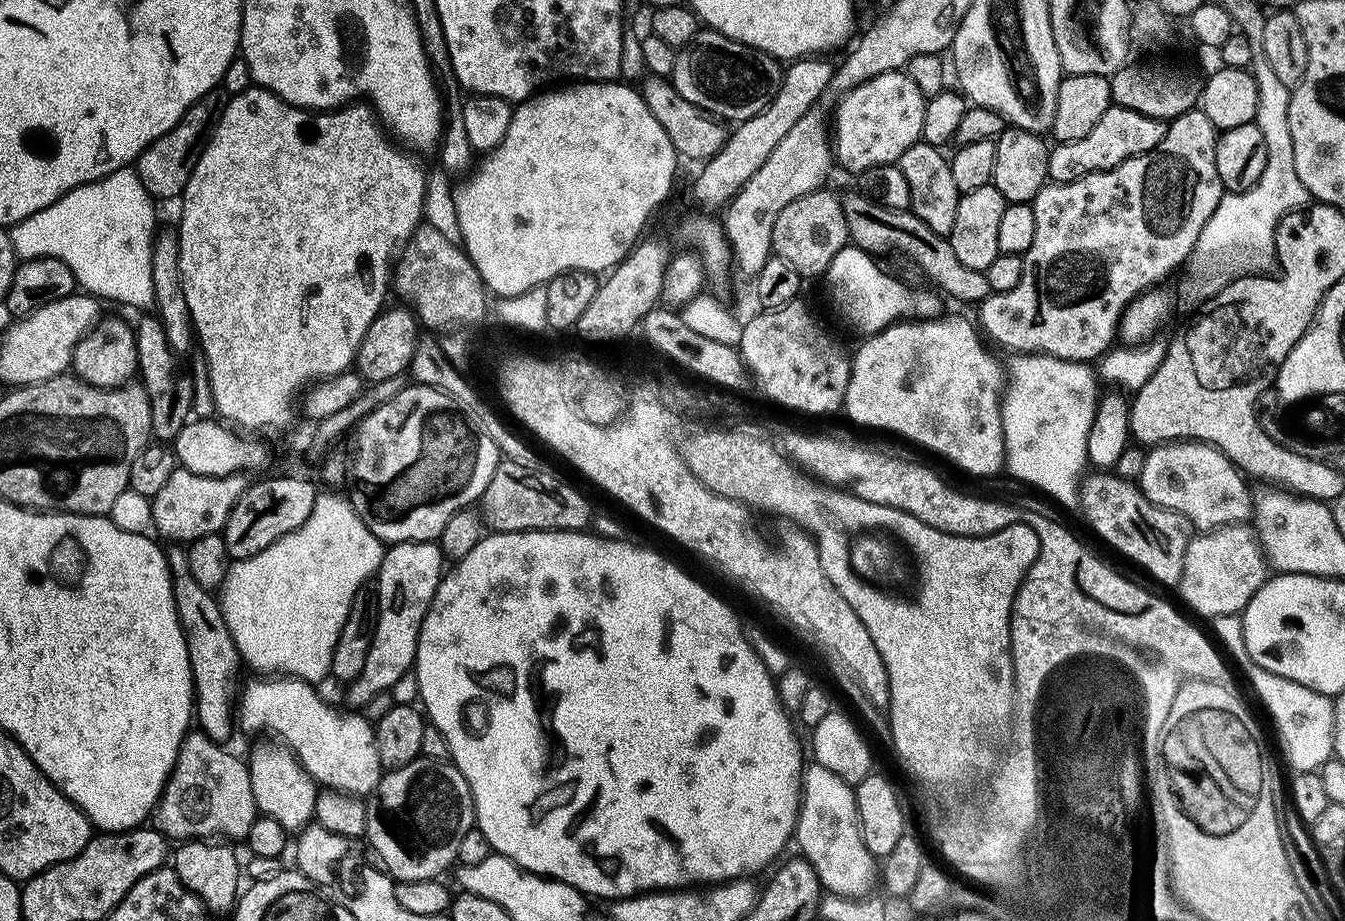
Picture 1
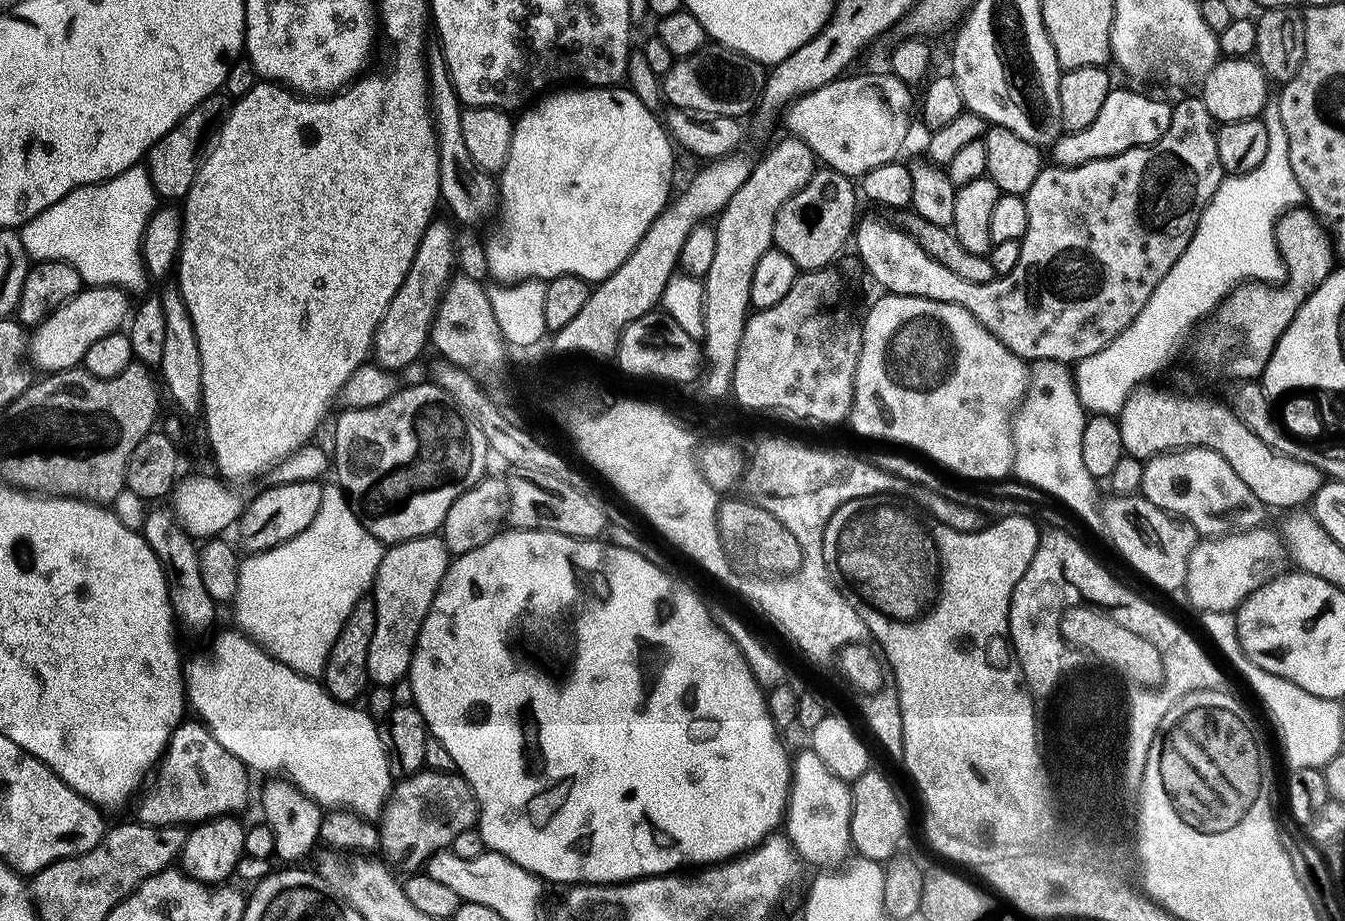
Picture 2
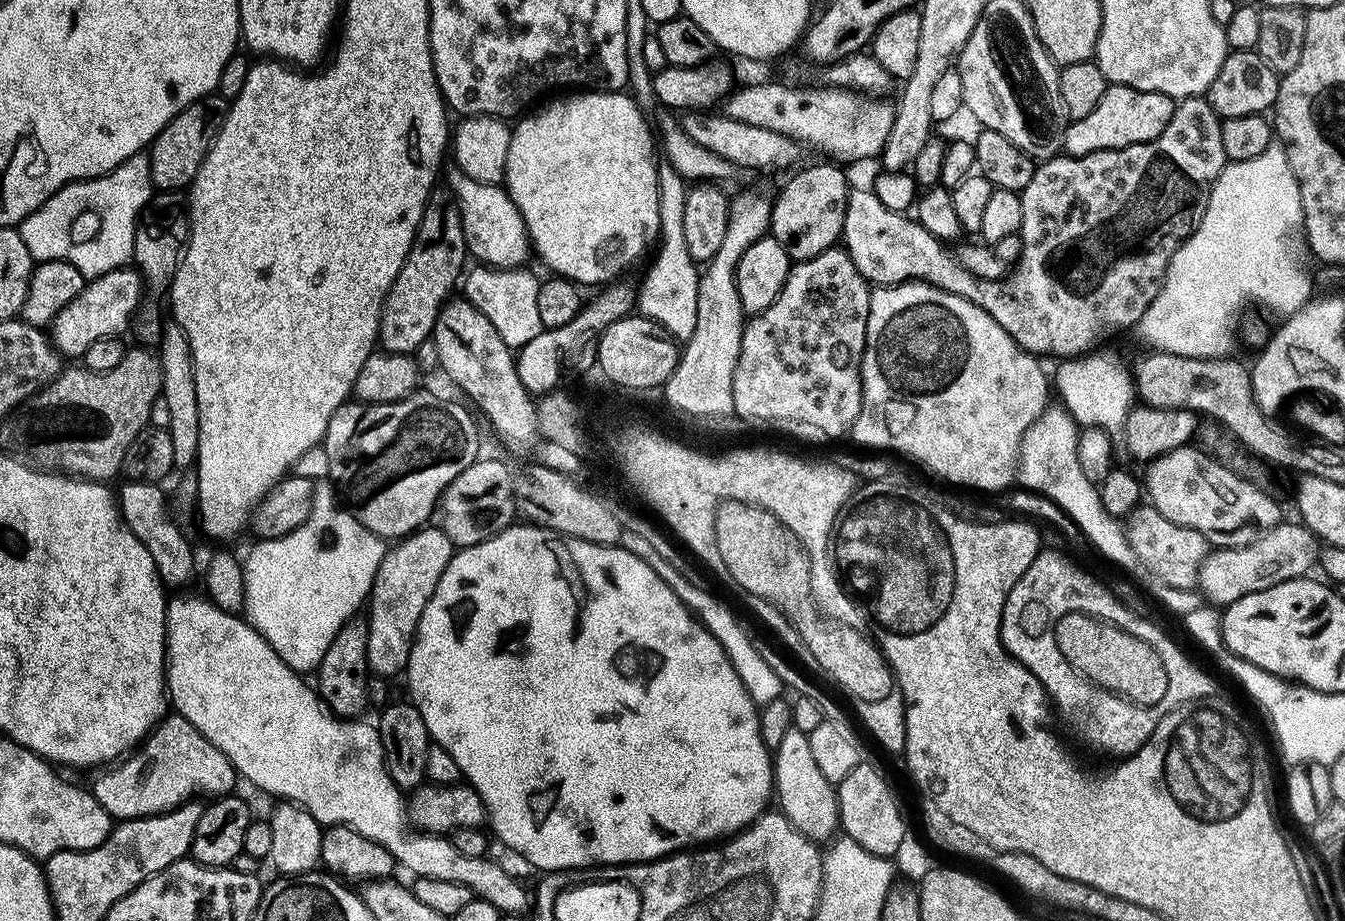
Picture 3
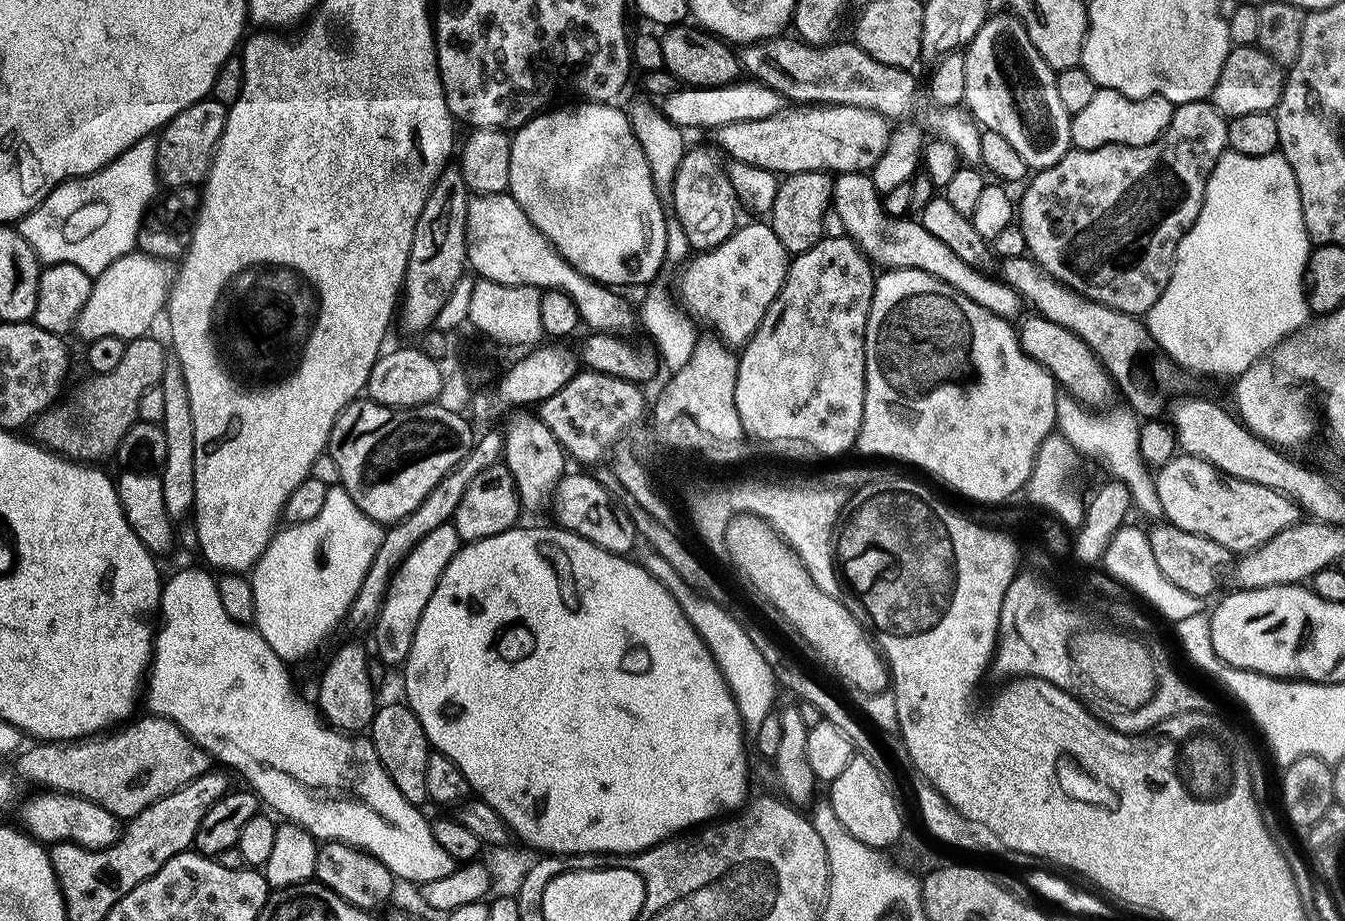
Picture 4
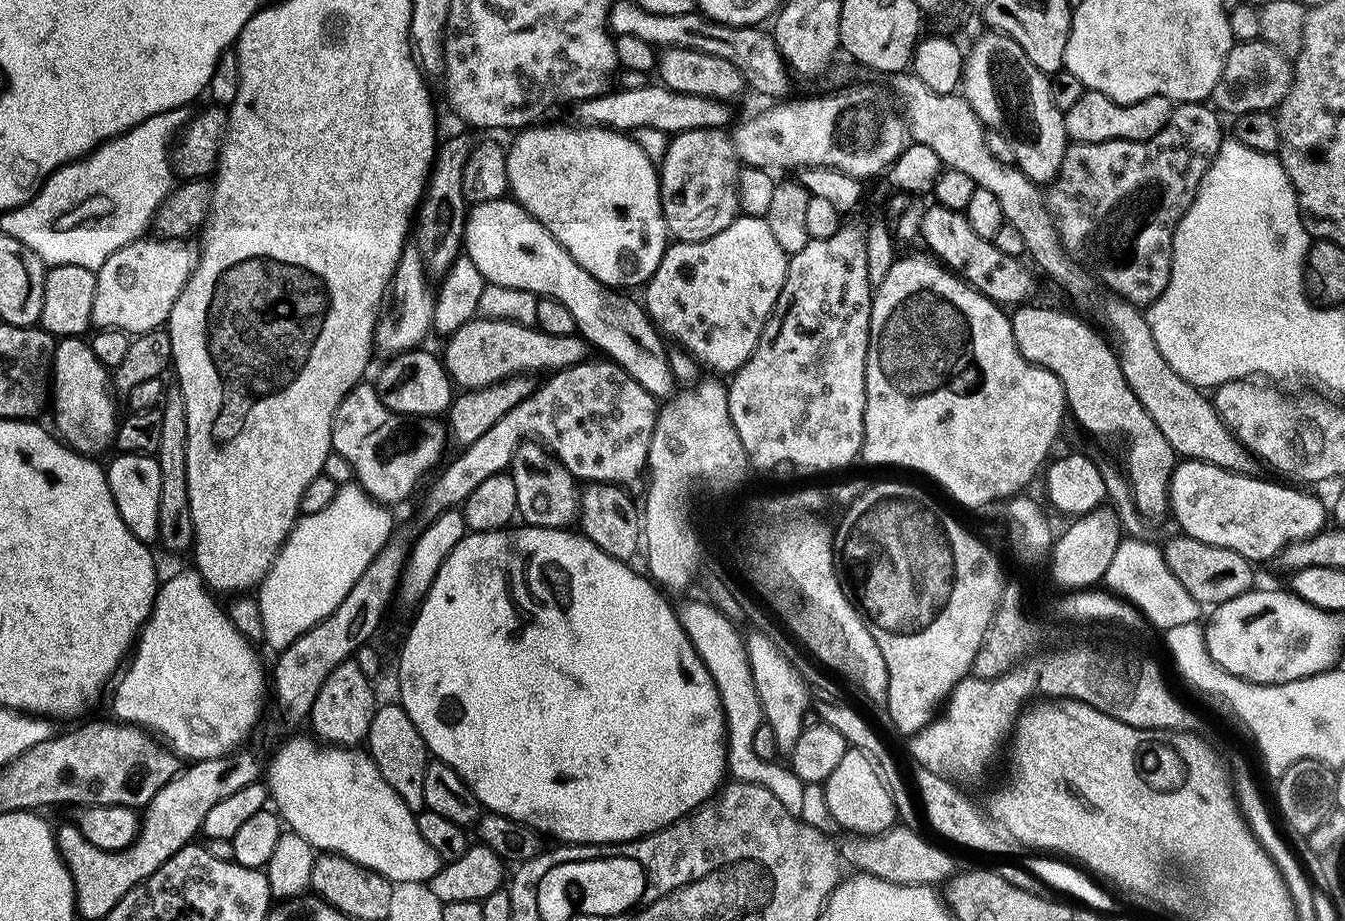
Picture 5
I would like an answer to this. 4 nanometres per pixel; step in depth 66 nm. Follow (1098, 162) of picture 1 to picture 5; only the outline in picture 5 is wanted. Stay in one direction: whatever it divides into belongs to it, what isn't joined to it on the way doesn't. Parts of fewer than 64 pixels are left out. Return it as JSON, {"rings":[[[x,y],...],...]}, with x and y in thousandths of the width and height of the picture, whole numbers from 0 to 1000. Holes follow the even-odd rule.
{"rings":[[[807,98],[801,114],[791,123],[795,149],[801,156],[813,156],[823,152],[854,152],[870,132],[873,110],[866,104],[856,104],[842,113],[832,113],[822,102]]]}

